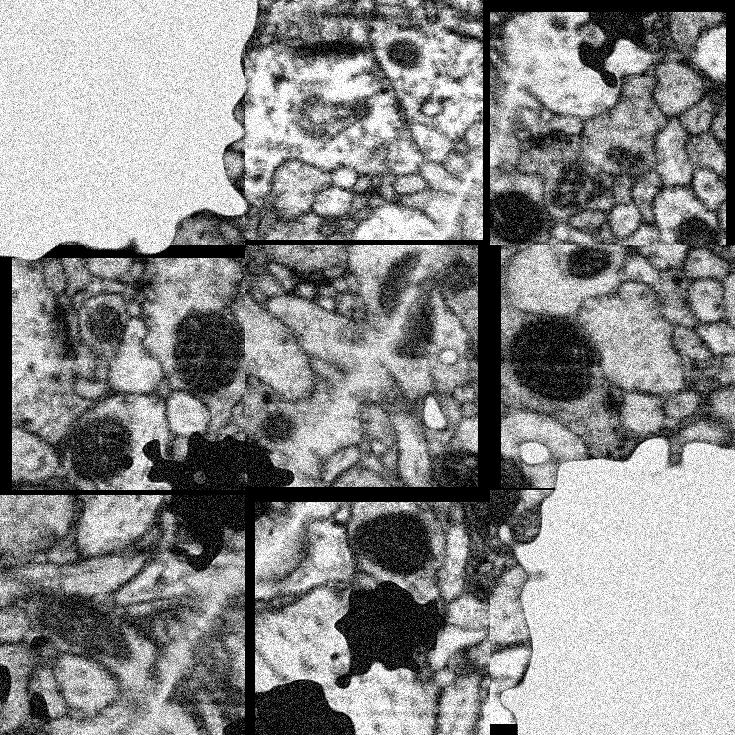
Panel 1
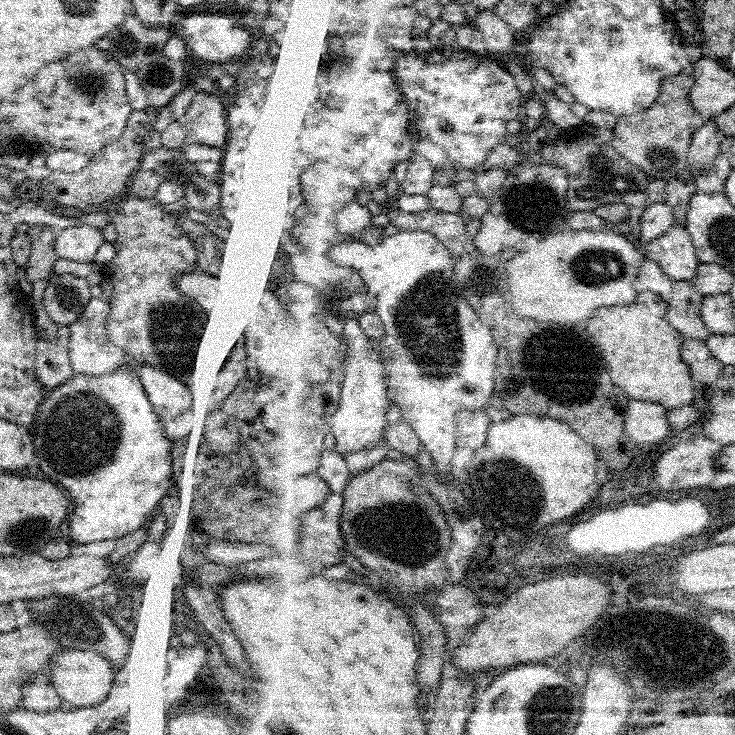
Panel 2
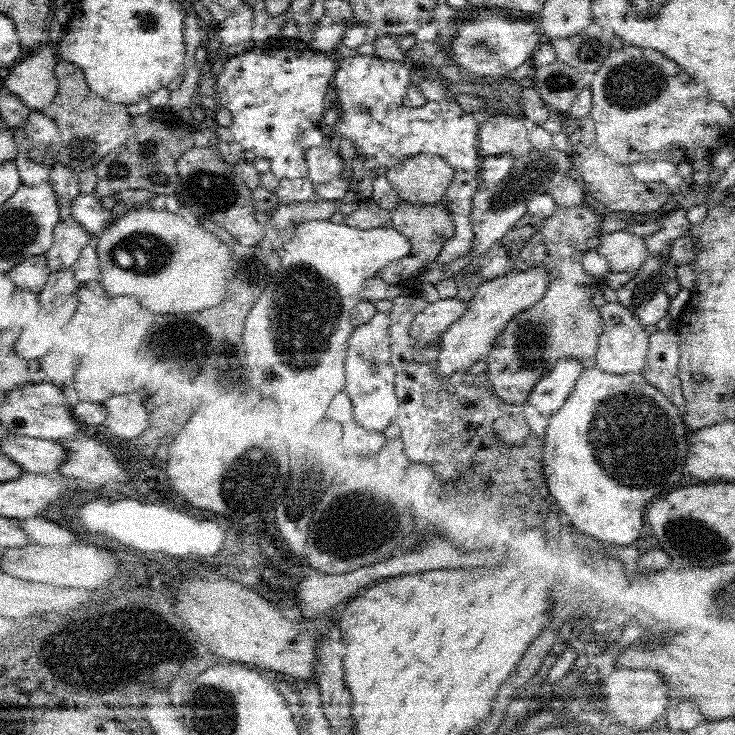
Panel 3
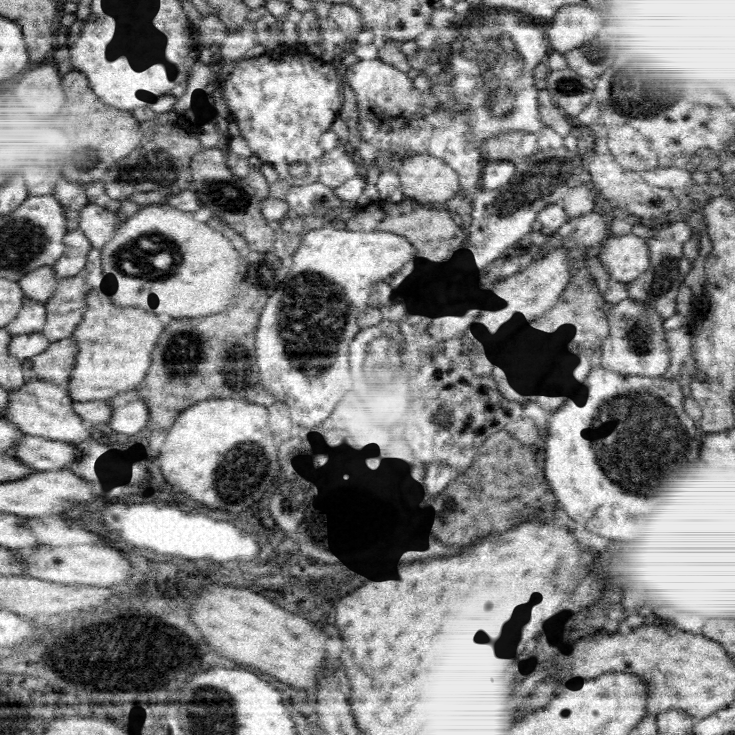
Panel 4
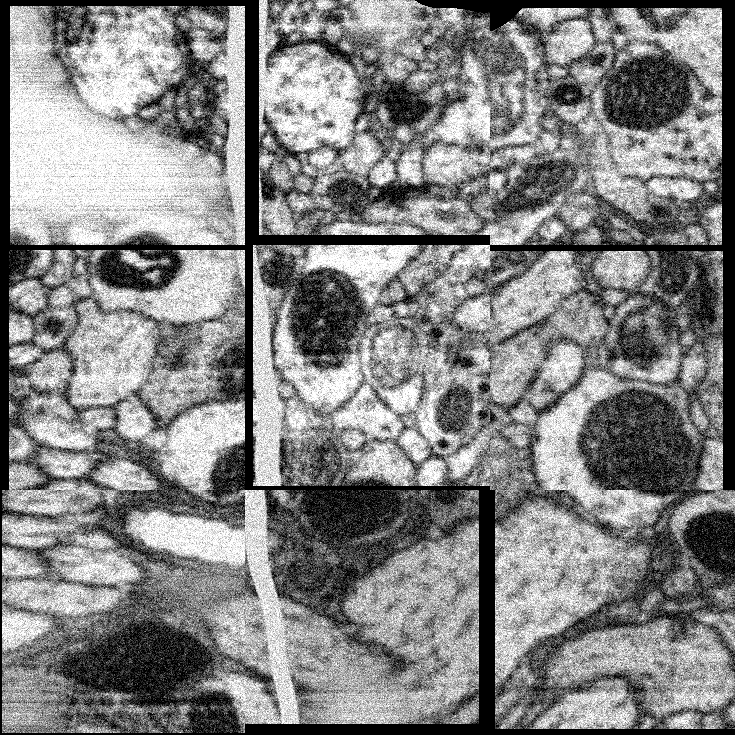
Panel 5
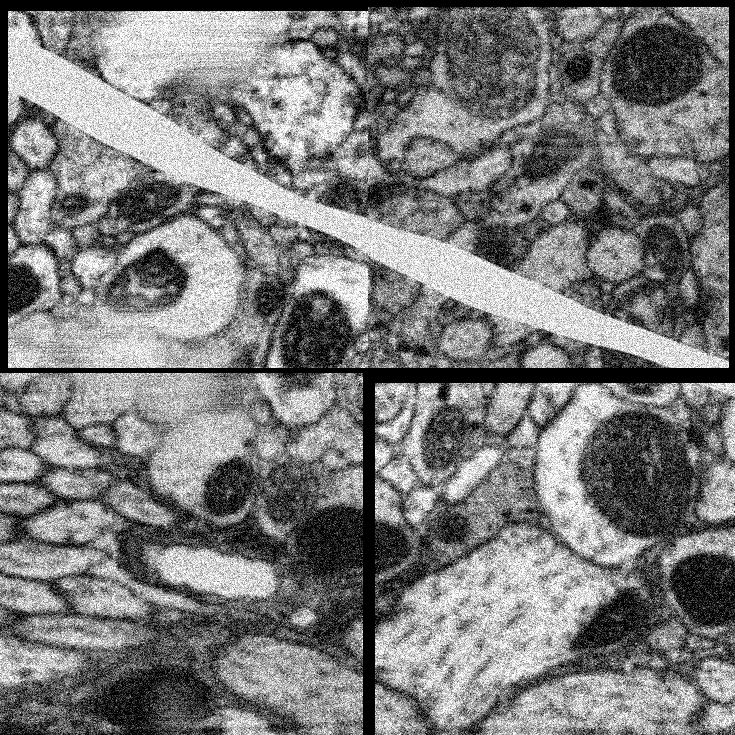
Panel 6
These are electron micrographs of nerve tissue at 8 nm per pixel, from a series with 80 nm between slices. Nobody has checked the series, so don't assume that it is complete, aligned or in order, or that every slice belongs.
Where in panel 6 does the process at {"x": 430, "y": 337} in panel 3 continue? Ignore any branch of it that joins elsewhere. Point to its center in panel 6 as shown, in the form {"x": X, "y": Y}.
{"x": 467, "y": 341}

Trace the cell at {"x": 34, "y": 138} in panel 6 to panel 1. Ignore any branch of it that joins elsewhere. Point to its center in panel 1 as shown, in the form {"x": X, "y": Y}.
{"x": 677, "y": 88}

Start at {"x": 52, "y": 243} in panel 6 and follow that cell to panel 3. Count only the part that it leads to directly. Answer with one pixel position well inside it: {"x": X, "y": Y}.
{"x": 64, "y": 178}

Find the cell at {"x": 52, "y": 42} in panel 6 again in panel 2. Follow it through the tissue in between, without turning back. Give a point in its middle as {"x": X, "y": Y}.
{"x": 732, "y": 7}

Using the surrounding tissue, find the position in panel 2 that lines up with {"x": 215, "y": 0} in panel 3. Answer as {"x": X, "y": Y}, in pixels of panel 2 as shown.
{"x": 525, "y": 13}

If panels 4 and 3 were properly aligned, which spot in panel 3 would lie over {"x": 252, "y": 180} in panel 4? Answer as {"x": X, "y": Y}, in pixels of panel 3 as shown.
{"x": 244, "y": 176}

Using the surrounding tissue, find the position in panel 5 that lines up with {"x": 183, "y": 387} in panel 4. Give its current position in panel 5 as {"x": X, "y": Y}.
{"x": 179, "y": 393}

